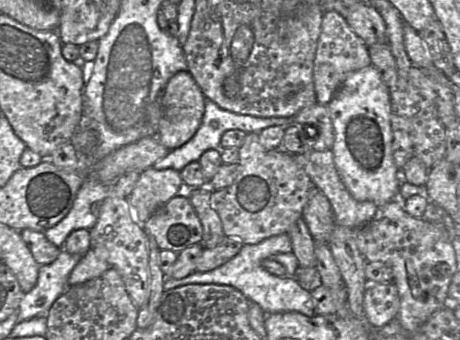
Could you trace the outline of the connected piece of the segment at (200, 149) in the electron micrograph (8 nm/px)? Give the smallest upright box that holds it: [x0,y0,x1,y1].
[152,98,295,171]

